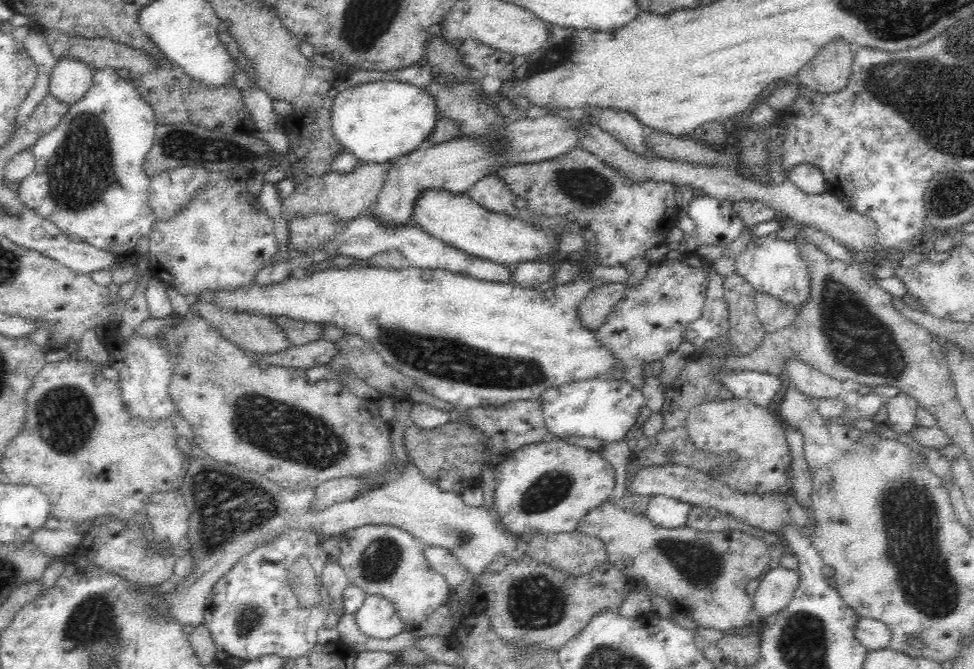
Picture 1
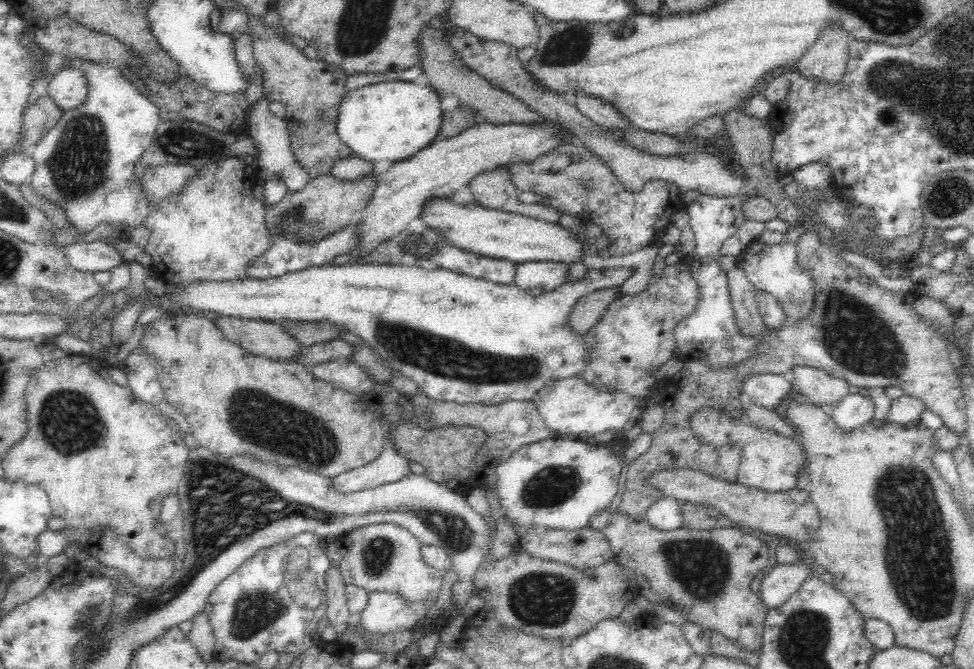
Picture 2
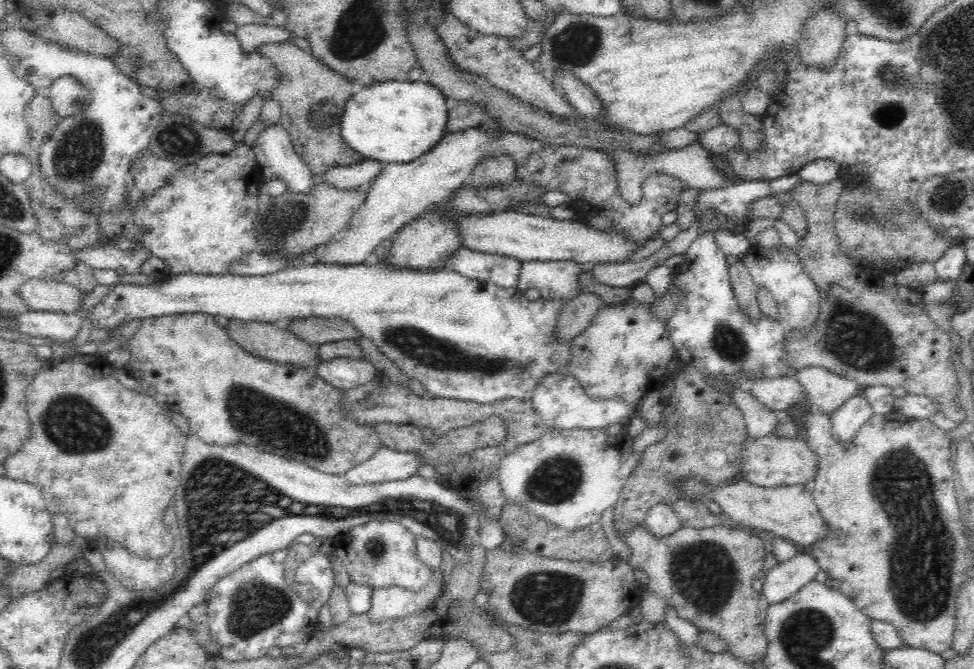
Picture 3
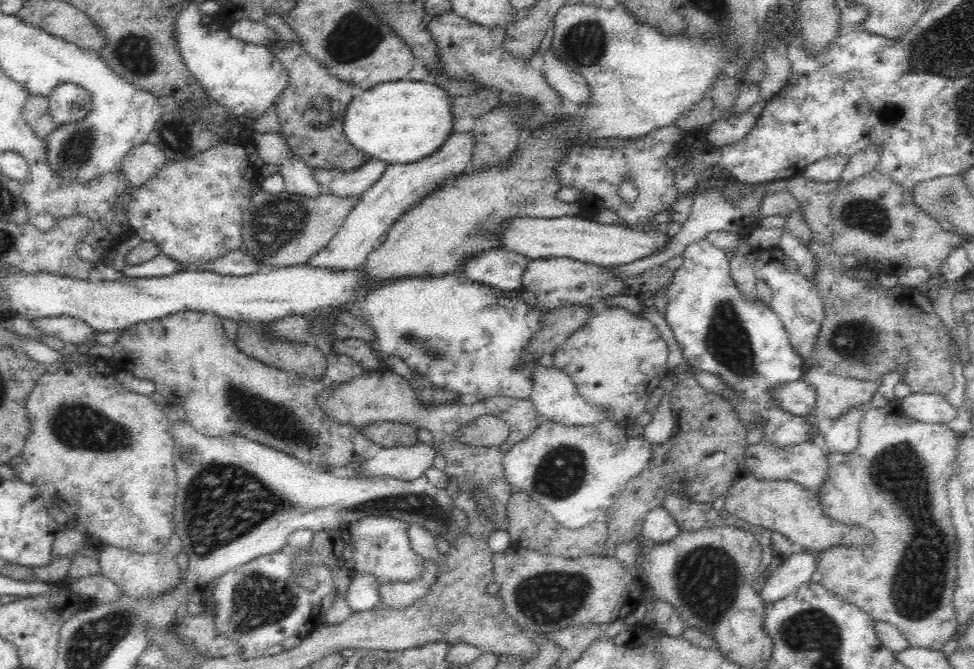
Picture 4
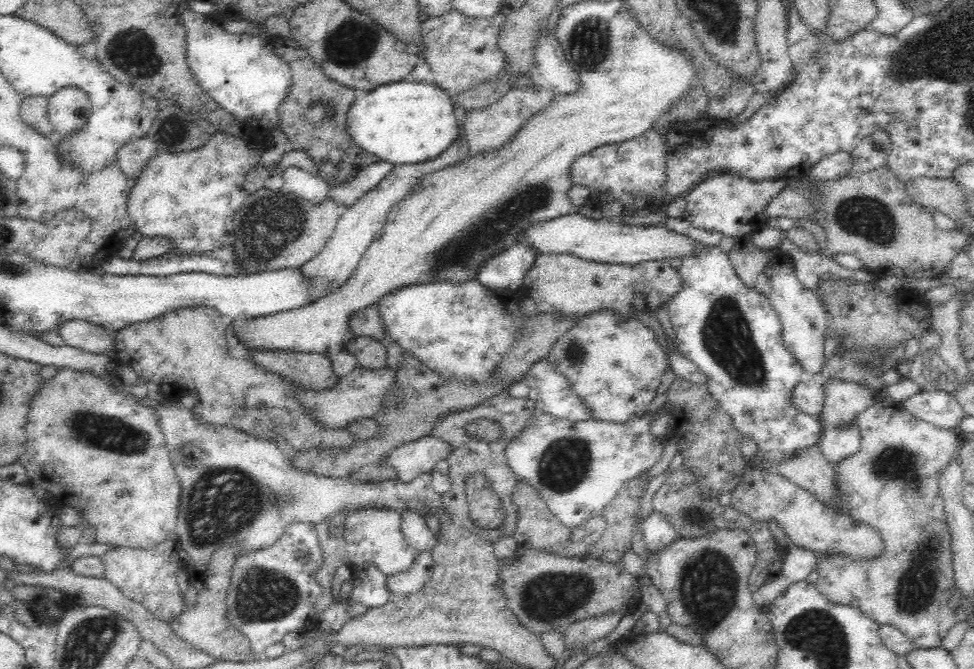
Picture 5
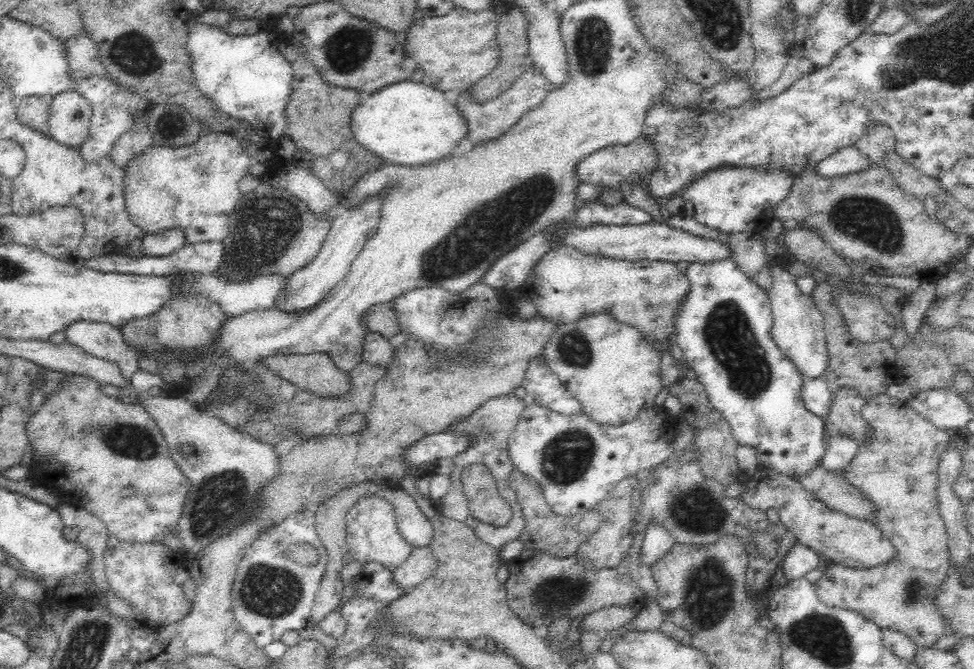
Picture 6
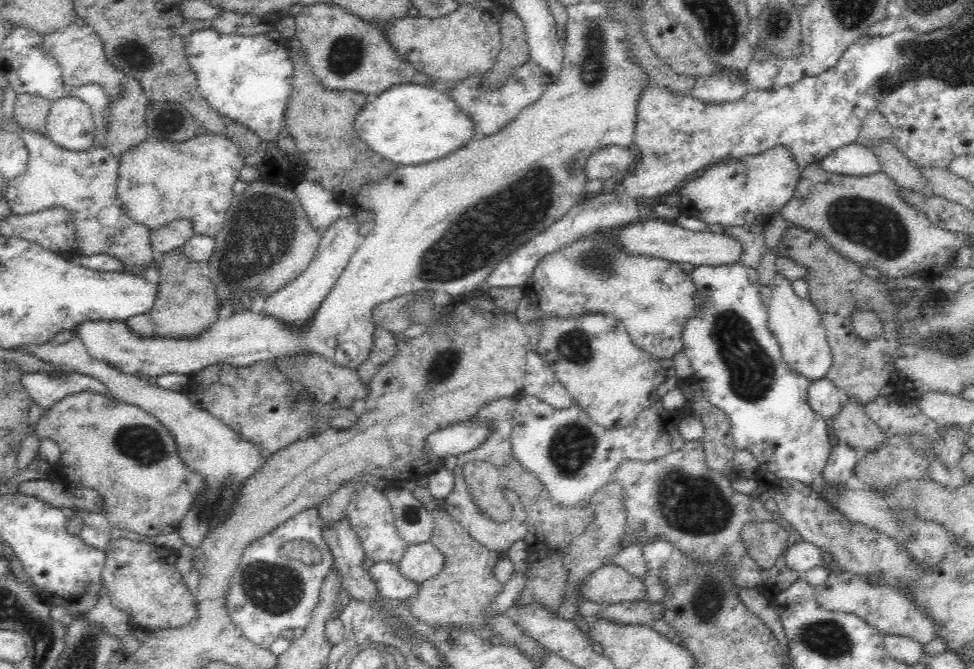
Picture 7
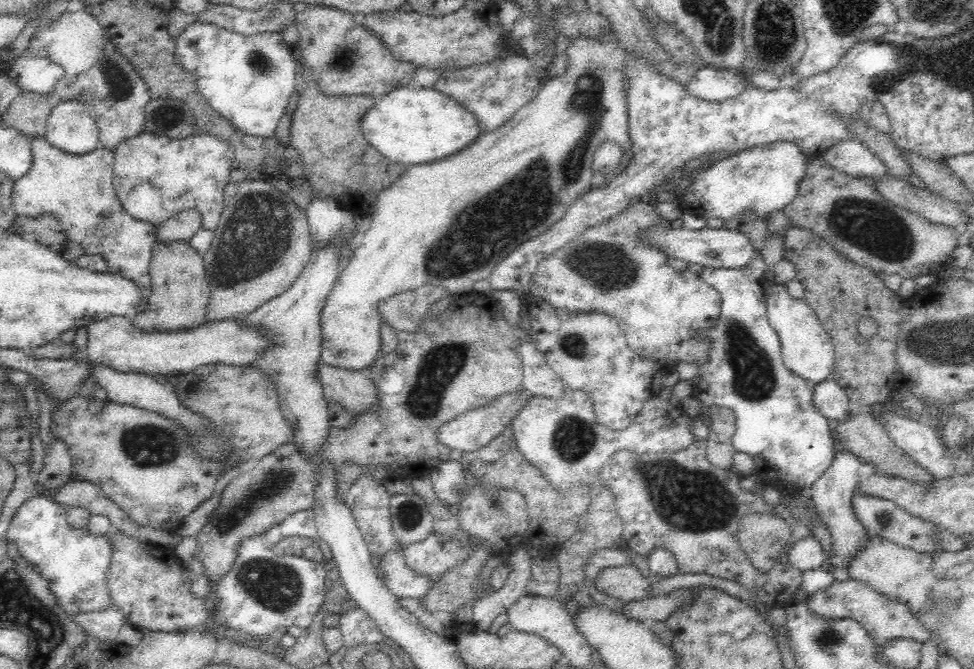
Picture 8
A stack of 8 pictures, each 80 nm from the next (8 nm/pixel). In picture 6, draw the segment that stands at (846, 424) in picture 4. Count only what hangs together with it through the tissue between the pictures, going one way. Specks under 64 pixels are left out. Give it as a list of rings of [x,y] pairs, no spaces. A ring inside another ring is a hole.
[[[829,429],[826,435],[826,450],[822,456],[822,465],[826,466],[828,471],[844,473],[854,459],[859,446],[860,444],[855,438]]]

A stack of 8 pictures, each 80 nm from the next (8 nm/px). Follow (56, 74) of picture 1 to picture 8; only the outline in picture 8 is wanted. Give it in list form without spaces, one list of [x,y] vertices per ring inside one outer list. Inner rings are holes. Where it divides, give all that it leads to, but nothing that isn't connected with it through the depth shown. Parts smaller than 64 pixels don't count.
[[[55,100],[46,124],[45,139],[70,154],[98,149],[99,129],[87,105],[76,100]]]

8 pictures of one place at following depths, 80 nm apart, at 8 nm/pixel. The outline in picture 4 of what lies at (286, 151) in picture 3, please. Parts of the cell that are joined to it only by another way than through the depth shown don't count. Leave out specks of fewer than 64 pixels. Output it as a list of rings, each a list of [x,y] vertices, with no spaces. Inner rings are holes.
[[[266,132],[252,140],[262,165],[277,167],[283,190],[289,194],[314,197],[320,194],[322,186],[315,179],[313,169],[293,153],[284,134]]]

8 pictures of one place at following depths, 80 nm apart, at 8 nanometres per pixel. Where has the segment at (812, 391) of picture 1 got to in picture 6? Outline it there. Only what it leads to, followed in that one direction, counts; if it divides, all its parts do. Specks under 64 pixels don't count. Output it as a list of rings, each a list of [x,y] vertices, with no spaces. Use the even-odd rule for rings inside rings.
[[[835,387],[830,400],[830,410],[825,417],[828,428],[855,438],[860,445],[866,442],[866,438],[870,436],[870,427],[862,419],[861,412],[867,402],[868,398],[860,396],[855,388]]]

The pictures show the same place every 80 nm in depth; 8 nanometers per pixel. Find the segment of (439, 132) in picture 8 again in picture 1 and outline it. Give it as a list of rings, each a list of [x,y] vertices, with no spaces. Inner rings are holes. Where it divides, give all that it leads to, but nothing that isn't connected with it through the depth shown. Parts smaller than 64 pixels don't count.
[[[384,79],[368,81],[337,92],[330,106],[331,130],[336,140],[359,161],[384,163],[418,149],[434,131],[437,112],[436,101],[426,89],[410,82]]]

